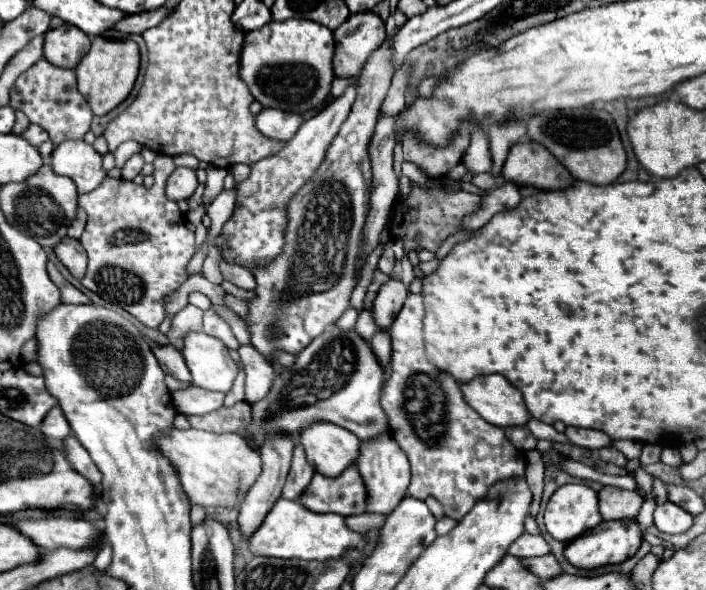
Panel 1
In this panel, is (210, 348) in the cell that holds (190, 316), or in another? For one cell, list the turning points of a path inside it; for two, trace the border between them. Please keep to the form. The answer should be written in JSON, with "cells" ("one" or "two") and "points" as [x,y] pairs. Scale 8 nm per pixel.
{"cells":"two","points":[[181,351],[183,348],[184,338],[187,335],[189,335],[189,333],[203,331]]}

